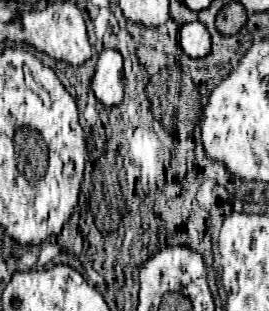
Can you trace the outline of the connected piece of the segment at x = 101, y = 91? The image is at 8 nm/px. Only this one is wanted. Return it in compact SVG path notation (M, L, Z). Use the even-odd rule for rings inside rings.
M117 50L101 52L91 88L107 108L123 102L123 56Z

